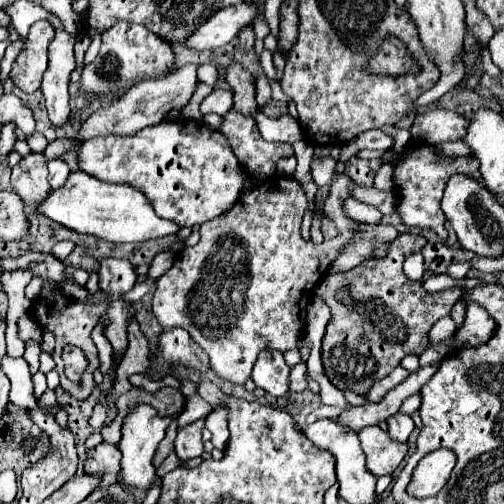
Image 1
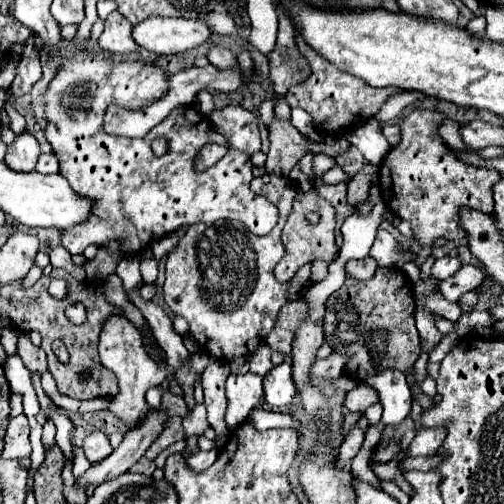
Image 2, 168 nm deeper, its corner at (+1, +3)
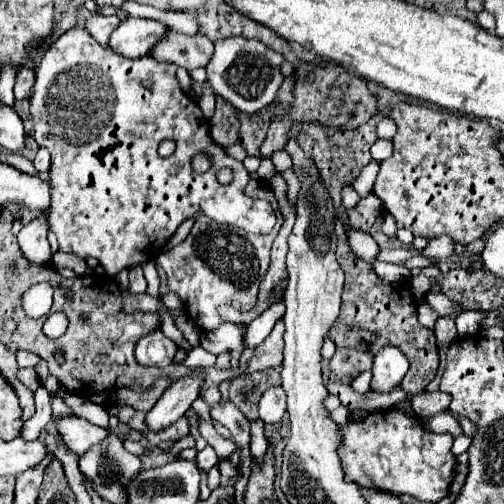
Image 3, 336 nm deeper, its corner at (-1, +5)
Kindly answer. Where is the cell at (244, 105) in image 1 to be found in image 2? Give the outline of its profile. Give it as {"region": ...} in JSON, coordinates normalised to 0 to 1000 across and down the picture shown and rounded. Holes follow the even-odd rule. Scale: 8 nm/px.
{"region":[[[421,89],[409,113],[425,133],[460,133],[468,125],[468,109],[460,109],[452,97],[433,93],[433,89]]]}

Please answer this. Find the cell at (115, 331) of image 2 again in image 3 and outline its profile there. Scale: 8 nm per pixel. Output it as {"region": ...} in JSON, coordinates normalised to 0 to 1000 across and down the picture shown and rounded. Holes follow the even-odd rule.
{"region":[[[401,687],[381,690],[369,700],[369,712],[361,718],[347,718],[349,724],[363,724],[385,732],[389,728],[425,728],[429,706],[411,698]]]}

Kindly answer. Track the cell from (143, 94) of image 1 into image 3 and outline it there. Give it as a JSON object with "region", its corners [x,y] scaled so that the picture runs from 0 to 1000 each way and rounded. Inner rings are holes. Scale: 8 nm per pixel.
{"region":[[[488,73],[440,77],[429,85],[429,101],[417,125],[409,129],[413,165],[429,188],[444,192],[468,216],[484,224],[508,224],[544,200],[552,173],[563,157],[563,149],[556,145],[560,121],[563,113],[532,97],[520,81],[488,77]]]}

